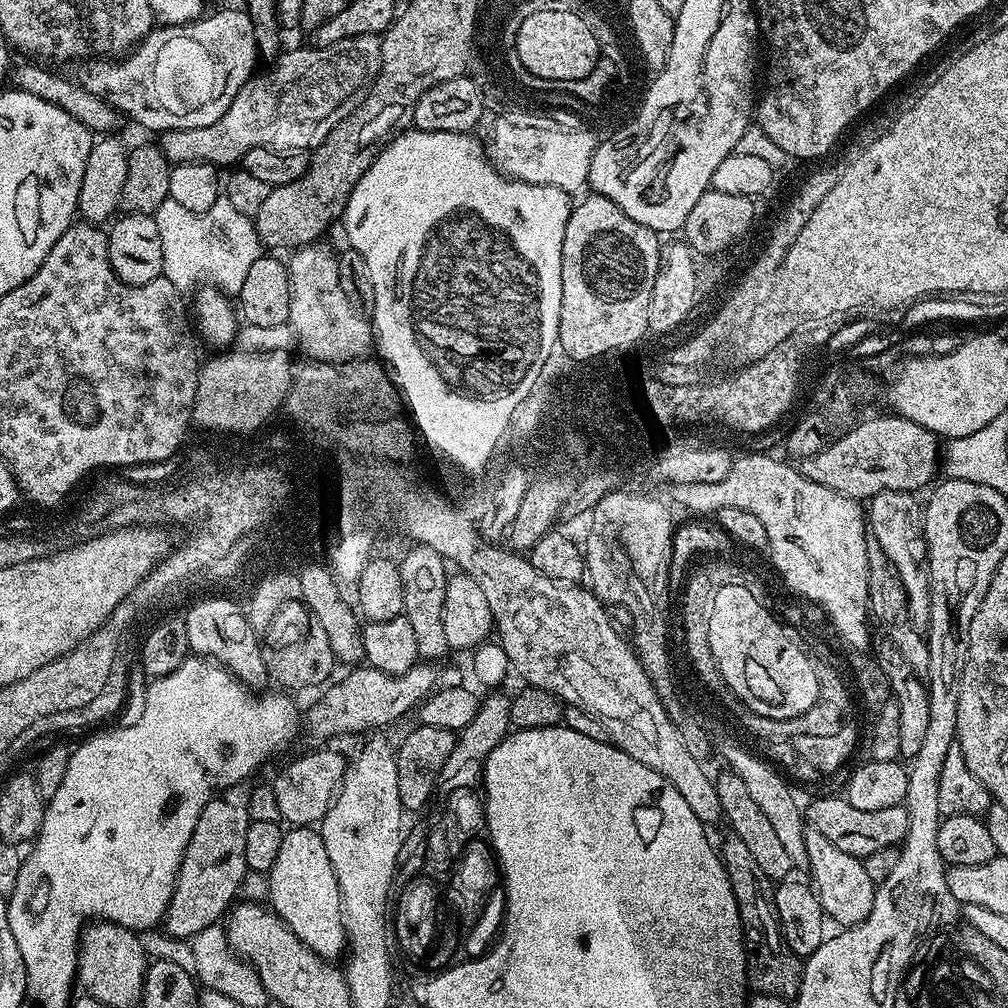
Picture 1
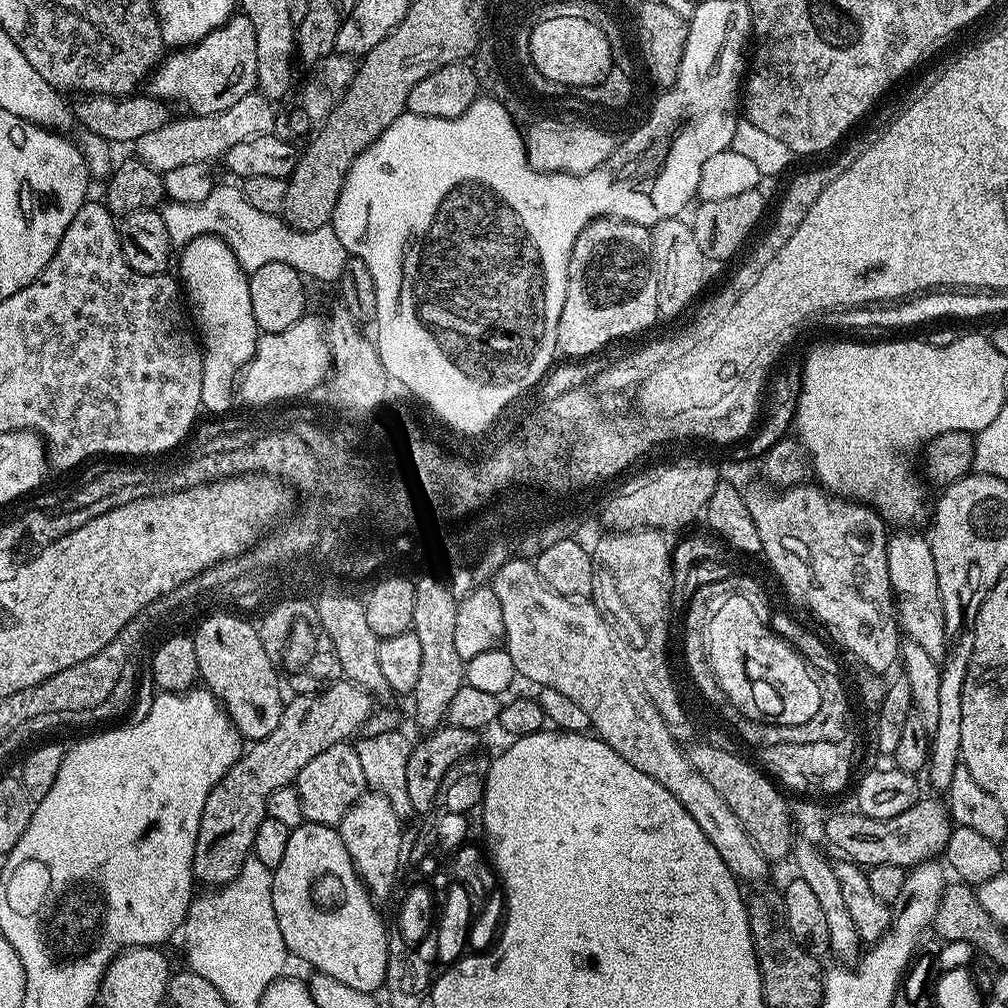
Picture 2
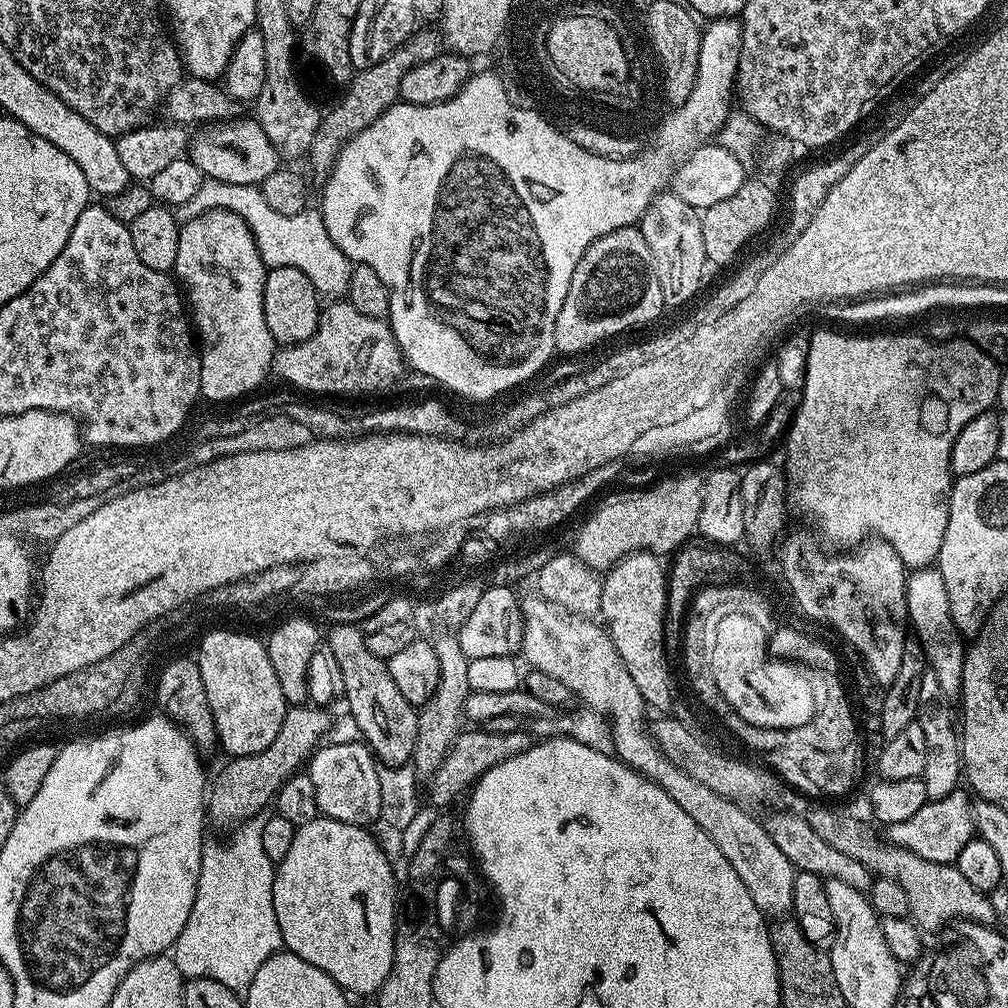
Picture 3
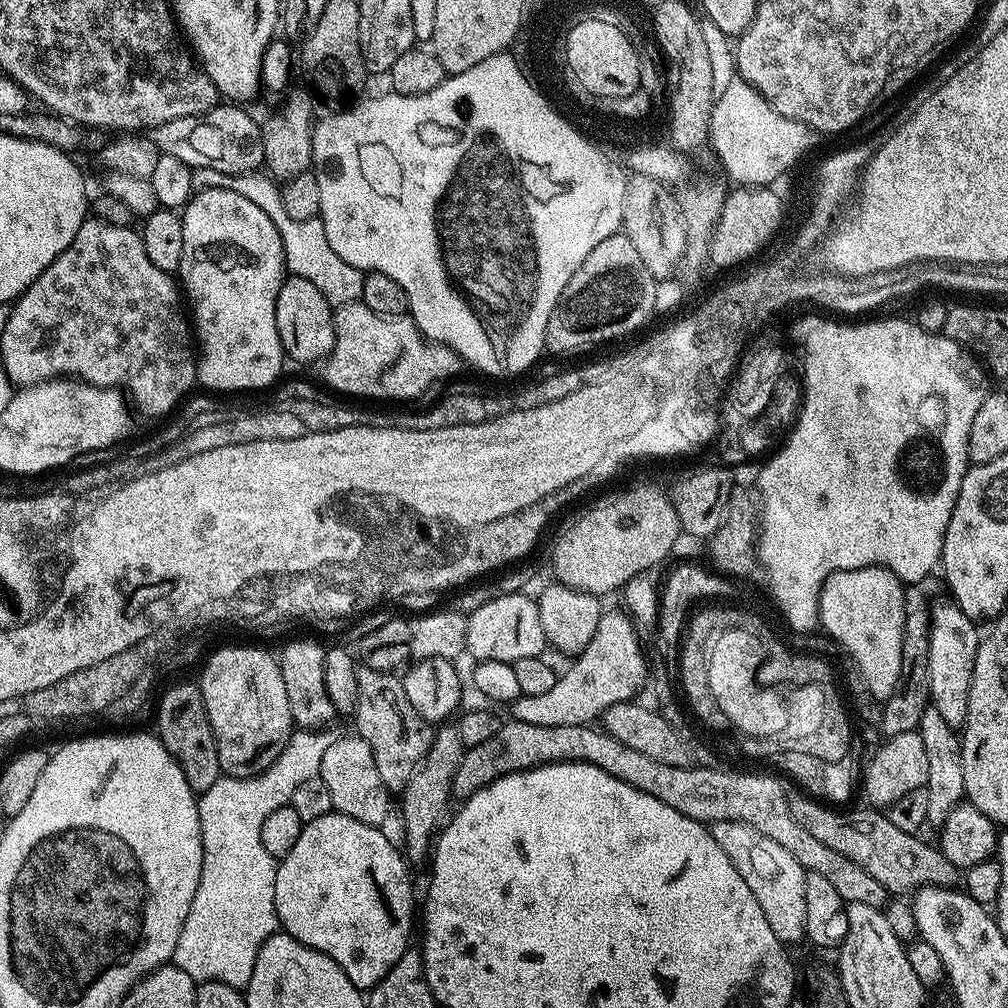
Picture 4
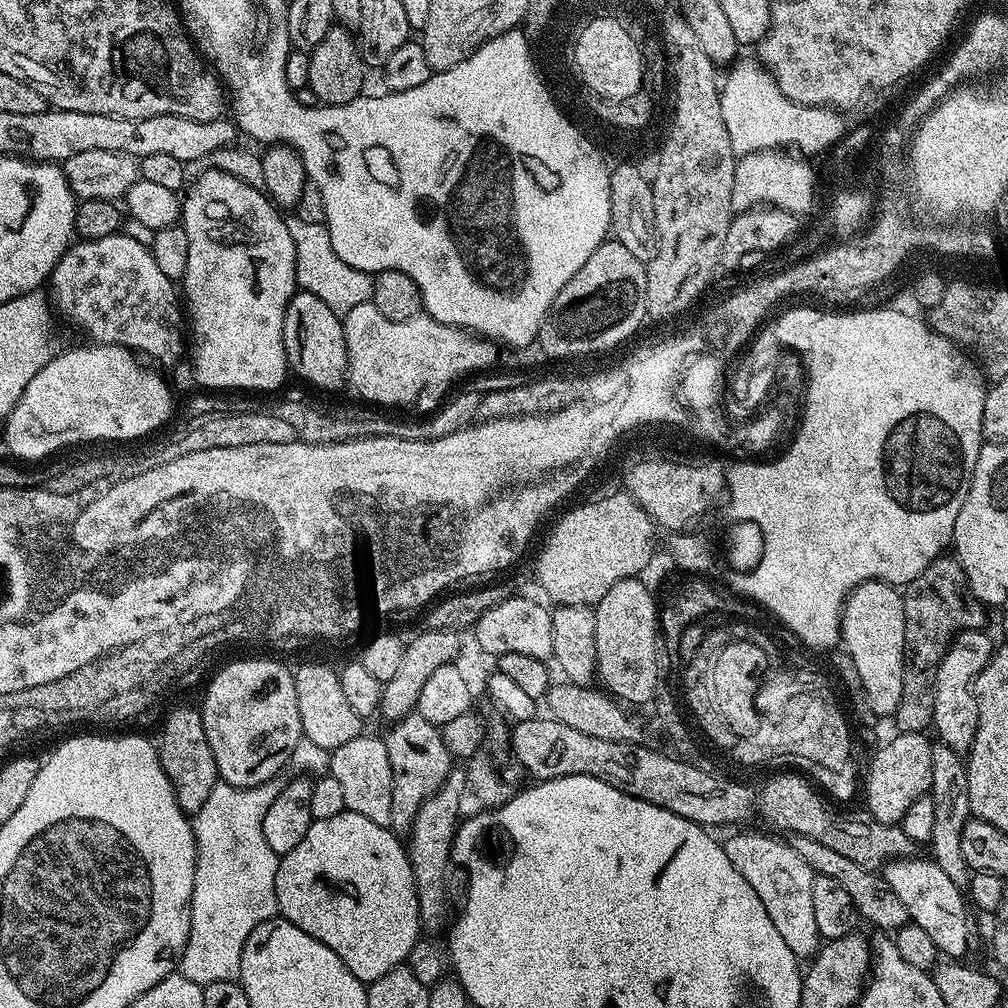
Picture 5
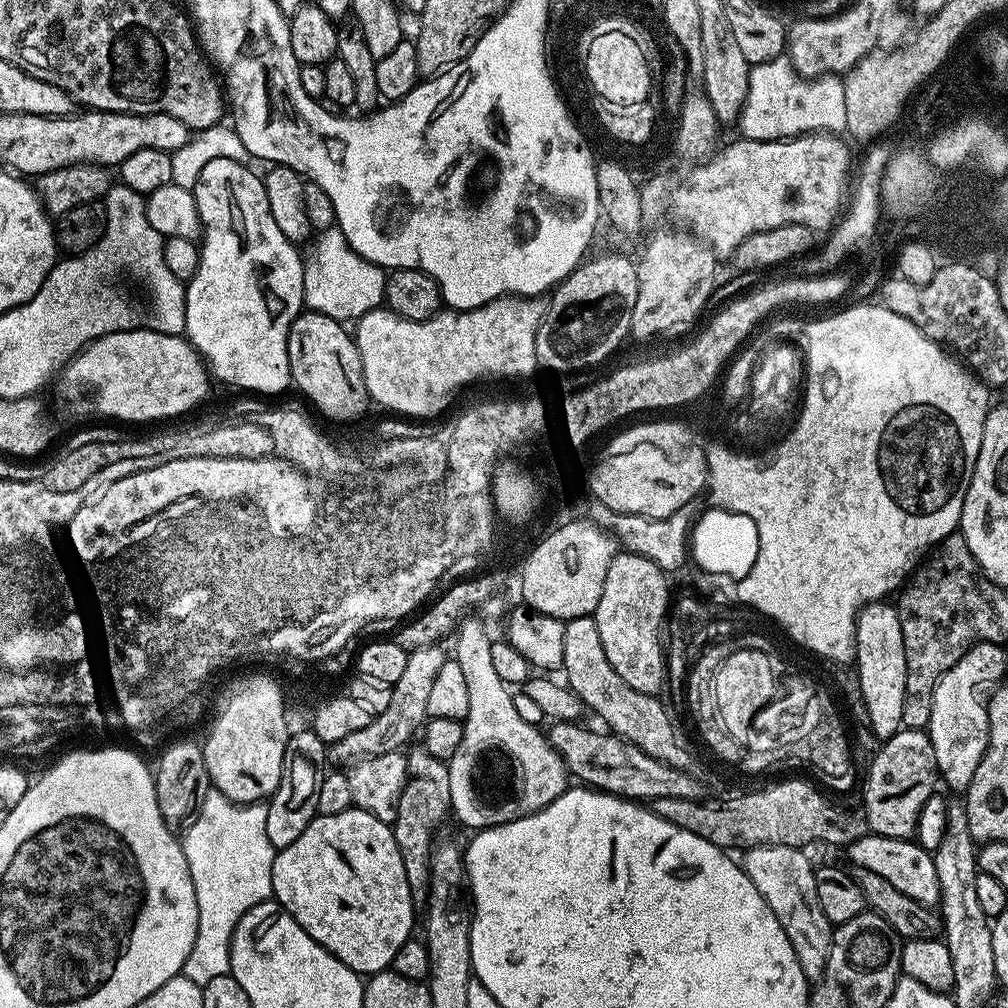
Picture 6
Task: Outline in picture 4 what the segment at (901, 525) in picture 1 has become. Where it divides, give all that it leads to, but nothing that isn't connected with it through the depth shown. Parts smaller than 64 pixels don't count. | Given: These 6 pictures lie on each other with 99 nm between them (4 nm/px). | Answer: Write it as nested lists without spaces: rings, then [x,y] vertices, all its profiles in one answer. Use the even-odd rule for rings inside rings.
[[[937,599],[930,609],[930,664],[928,666],[928,690],[930,702],[938,714],[950,722],[954,729],[963,729],[970,698],[970,678],[974,674],[974,658],[982,639],[977,621],[966,618],[951,599]]]

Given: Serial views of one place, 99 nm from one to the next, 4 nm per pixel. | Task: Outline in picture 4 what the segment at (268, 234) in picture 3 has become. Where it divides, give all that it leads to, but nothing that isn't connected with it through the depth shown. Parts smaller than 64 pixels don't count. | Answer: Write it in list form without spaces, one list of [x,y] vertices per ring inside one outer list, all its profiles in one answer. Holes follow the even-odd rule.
[[[193,168],[191,177],[193,193],[201,192],[207,188],[225,188],[228,191],[233,191],[234,194],[242,194],[242,198],[250,198],[250,202],[254,202],[254,206],[260,206],[262,210],[266,210],[270,222],[274,224],[282,238],[285,269],[291,275],[301,276],[314,282],[314,286],[318,286],[318,290],[322,290],[328,304],[339,306],[354,304],[360,300],[365,273],[350,266],[350,262],[342,262],[342,258],[338,258],[338,254],[334,254],[329,240],[326,239],[324,224],[319,218],[299,220],[298,218],[290,218],[290,214],[286,214],[286,209],[282,206],[280,188],[277,181],[273,180],[271,176],[261,174],[259,171],[247,172],[241,176],[231,176],[230,174],[222,174],[222,170]]]

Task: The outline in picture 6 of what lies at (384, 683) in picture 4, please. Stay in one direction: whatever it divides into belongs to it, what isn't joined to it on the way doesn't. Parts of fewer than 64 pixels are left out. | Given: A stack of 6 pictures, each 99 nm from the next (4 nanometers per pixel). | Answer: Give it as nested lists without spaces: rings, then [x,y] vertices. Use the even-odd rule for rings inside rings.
[[[411,748],[406,752],[406,782],[398,798],[398,810],[391,826],[394,838],[398,842],[398,850],[402,854],[402,866],[406,866],[406,882],[410,882],[412,887],[412,902],[420,906],[428,898],[428,875],[434,837],[437,835],[436,827],[444,819],[449,819],[452,803],[447,763],[434,758],[434,754],[430,754],[428,748]]]

